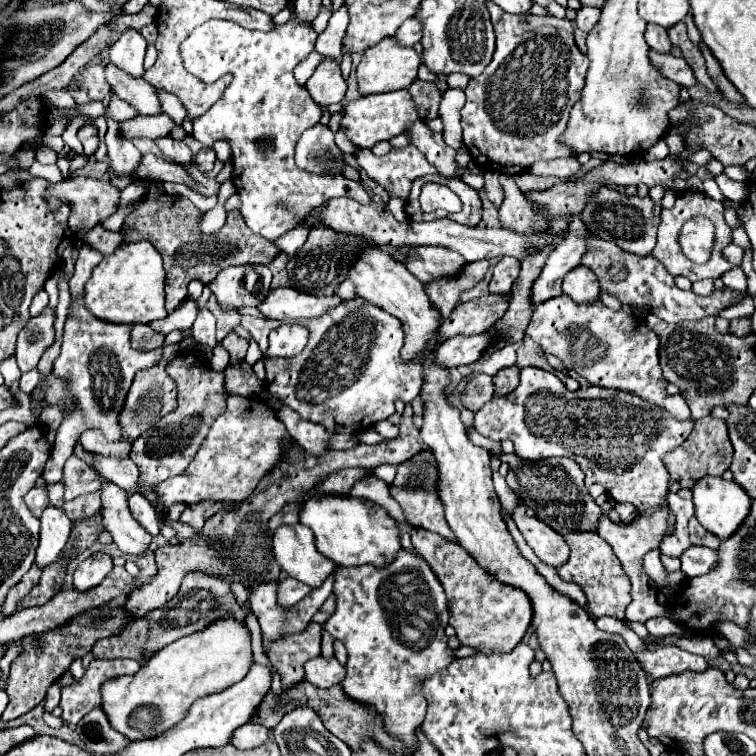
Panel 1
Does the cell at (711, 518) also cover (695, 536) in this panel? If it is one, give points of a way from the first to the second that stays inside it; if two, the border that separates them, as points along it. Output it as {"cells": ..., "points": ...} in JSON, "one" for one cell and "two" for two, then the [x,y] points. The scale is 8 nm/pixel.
{"cells":"two","points":[[695,517],[700,524],[703,524],[708,529],[708,532],[715,534],[723,541]]}

